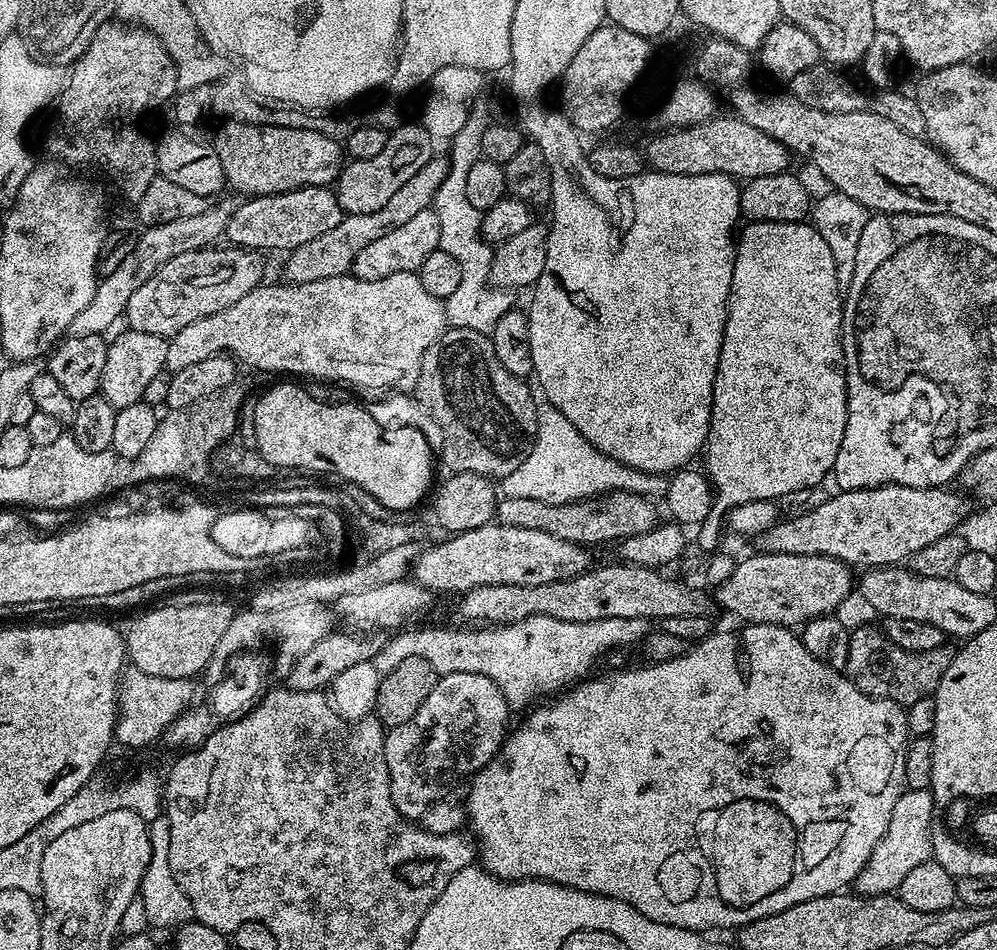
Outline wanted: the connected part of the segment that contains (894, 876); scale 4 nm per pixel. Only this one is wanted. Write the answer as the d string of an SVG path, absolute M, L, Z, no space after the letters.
M908 788L894 802L894 812L890 814L890 824L886 826L886 832L874 846L874 854L862 866L862 870L856 876L854 888L861 896L887 896L895 893L900 887L902 878L914 870L914 866L922 866L932 855L930 846L930 834L934 827L932 821L932 808L934 801L929 789L914 790Z

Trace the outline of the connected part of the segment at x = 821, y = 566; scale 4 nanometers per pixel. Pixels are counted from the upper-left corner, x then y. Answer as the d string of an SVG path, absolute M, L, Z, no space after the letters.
M762 552L754 554L750 558L739 561L737 563L734 574L730 574L730 578L726 578L724 584L719 585L718 592L720 592L720 598L718 596L719 607L724 607L726 611L732 616L737 616L738 619L744 620L740 622L747 622L748 624L779 624L781 626L803 626L808 621L818 618L819 616L827 616L837 611L836 607L843 602L848 596L848 591L853 591L854 588L854 576L852 580L853 569L849 565L842 563L836 559L835 556L799 556L798 554L778 554L777 552Z

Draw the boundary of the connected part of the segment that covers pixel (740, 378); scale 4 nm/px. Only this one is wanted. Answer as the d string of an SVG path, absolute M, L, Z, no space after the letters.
M808 222L798 224L762 224L745 223L744 233L739 233L732 289L728 295L728 317L722 338L720 361L716 371L716 385L712 395L712 417L708 427L708 468L706 475L714 489L714 496L724 506L754 502L758 498L781 498L788 496L795 488L808 488L812 480L820 480L829 475L830 466L835 465L836 449L842 446L844 421L846 419L846 372L842 367L836 368L836 320L844 316L844 308L836 304L834 260L828 254L826 242Z

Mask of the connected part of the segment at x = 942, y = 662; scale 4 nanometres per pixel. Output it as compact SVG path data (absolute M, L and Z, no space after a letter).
M864 624L861 628L851 629L850 654L846 654L843 671L851 684L862 690L862 694L907 706L935 693L938 682L942 682L942 674L946 674L954 655L950 648L945 646L921 652L902 650L902 646L894 646L894 642L890 642L888 635L881 629L879 632Z

